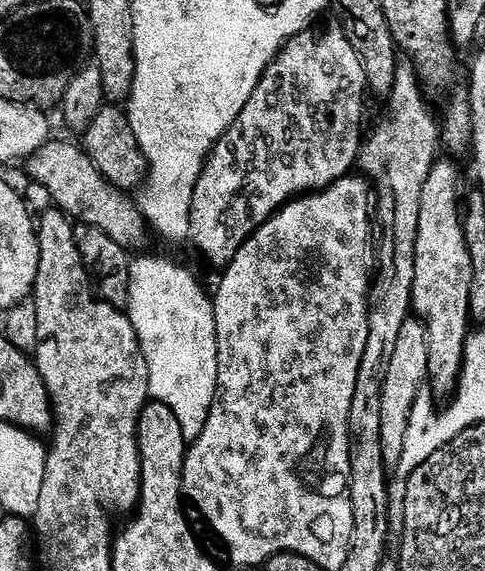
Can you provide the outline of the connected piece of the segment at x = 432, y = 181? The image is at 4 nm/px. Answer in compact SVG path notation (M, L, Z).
M438 160L421 189L417 223L413 226L412 277L410 297L412 310L425 328L428 352L427 374L432 391L448 396L456 386L463 362L463 347L468 336L468 298L465 292L467 239L463 237L457 211L457 171Z

